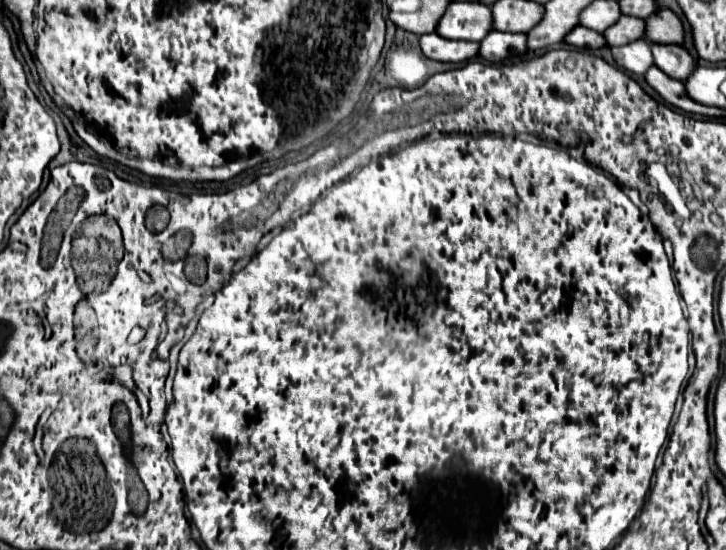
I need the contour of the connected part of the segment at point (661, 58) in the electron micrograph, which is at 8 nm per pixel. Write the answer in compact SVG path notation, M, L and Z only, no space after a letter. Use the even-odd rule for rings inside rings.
M654 43L652 55L654 55L654 65L674 79L684 81L690 75L690 69L694 69L692 57L680 45L658 45L658 43Z

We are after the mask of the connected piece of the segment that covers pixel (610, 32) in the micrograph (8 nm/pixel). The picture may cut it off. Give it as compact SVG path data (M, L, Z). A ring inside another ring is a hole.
M622 15L618 19L618 23L610 25L610 29L606 29L602 35L604 35L608 47L624 45L634 39L642 39L644 37L644 19Z

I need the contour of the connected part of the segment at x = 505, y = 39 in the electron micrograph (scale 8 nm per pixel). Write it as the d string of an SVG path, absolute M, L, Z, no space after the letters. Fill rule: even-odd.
M490 31L482 41L480 41L480 51L478 55L488 59L488 61L502 61L508 57L516 55L526 55L526 37L524 33L498 33Z

